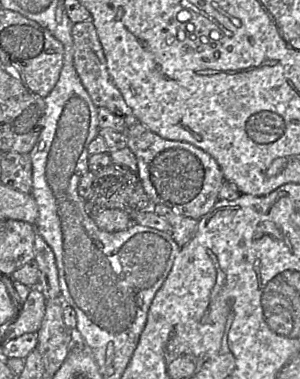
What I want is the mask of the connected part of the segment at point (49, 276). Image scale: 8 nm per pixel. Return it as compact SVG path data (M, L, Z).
M37 233L34 242L35 257L39 270L38 288L42 291L46 300L61 296L58 269L52 248Z

